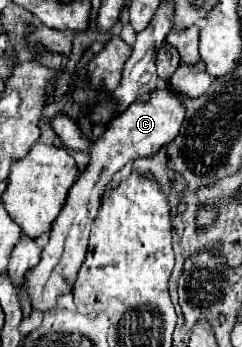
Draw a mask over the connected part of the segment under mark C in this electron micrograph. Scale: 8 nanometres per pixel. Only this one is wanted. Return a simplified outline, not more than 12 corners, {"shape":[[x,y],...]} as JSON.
{"shape":[[155,89],[107,125],[69,189],[41,261],[25,275],[31,311],[49,311],[85,259],[105,185],[155,155],[185,119]]}

